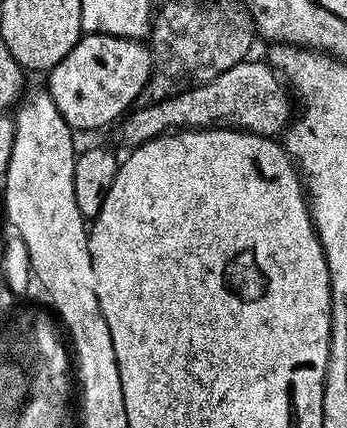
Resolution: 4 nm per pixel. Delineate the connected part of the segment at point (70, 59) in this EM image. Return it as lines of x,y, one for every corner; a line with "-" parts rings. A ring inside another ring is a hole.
85,34
63,62
49,69
47,91
70,128
105,128
112,120
120,121
138,103
137,95
150,87
154,75
155,56
148,43

